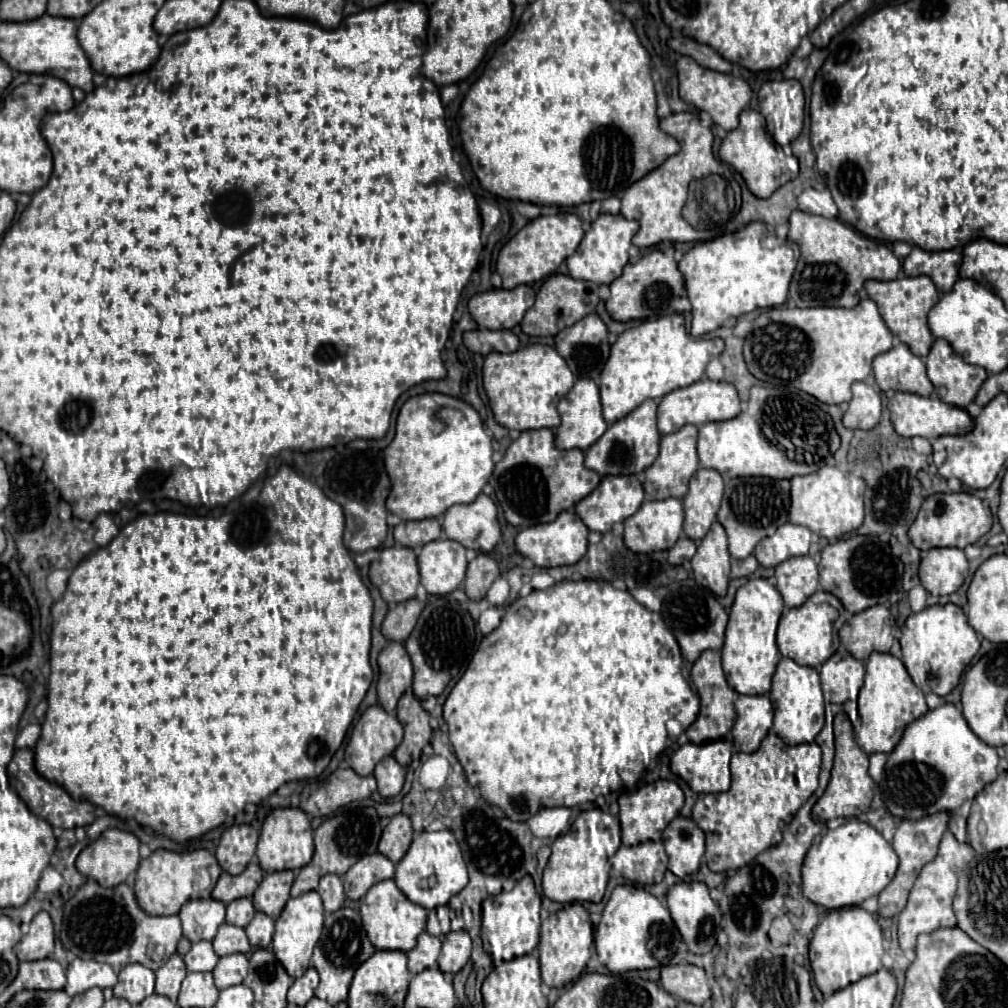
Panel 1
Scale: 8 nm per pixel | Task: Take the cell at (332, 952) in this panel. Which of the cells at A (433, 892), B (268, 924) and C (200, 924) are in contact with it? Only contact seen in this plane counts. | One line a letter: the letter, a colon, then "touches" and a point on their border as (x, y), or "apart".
A: apart
B: apart
C: apart

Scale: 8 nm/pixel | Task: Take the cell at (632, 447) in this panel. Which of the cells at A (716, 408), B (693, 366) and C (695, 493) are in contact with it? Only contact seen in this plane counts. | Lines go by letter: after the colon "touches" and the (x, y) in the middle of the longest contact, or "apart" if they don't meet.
A: touches (656, 419)
B: touches (633, 410)
C: apart

